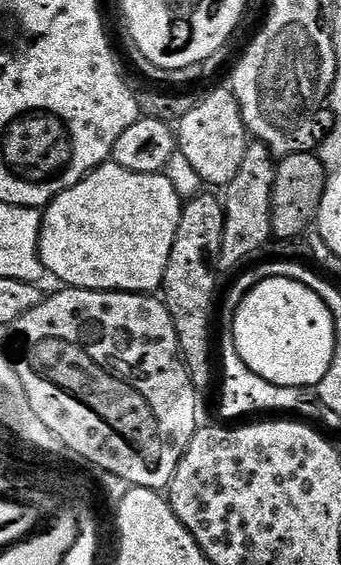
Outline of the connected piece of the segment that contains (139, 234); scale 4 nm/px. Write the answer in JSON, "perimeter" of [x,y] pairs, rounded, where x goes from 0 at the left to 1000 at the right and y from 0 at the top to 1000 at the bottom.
{"perimeter":[[[320,283],[282,301],[267,301],[240,320],[217,326],[217,333],[194,333],[194,340],[170,345],[126,373],[117,396],[117,458],[144,487],[155,485],[176,503],[214,513],[358,513],[367,520],[446,520],[478,508],[487,467],[499,460],[499,439],[510,439],[510,418],[522,411],[531,370],[531,347],[522,340],[510,340],[510,326],[499,326],[481,306],[381,304],[381,297],[358,297],[340,287]]]}

